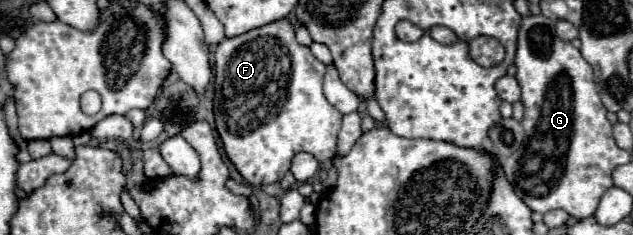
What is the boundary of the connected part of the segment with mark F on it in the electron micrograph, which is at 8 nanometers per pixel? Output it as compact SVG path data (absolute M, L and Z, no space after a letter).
M286 18L234 38L224 38L218 44L214 58L216 58L216 80L214 80L216 130L224 142L230 162L252 186L266 186L272 182L280 182L282 176L290 170L290 162L298 152L310 152L318 162L334 158L342 114L326 100L322 92L322 78L326 66L312 56L310 48L304 48L296 42L294 26Z

